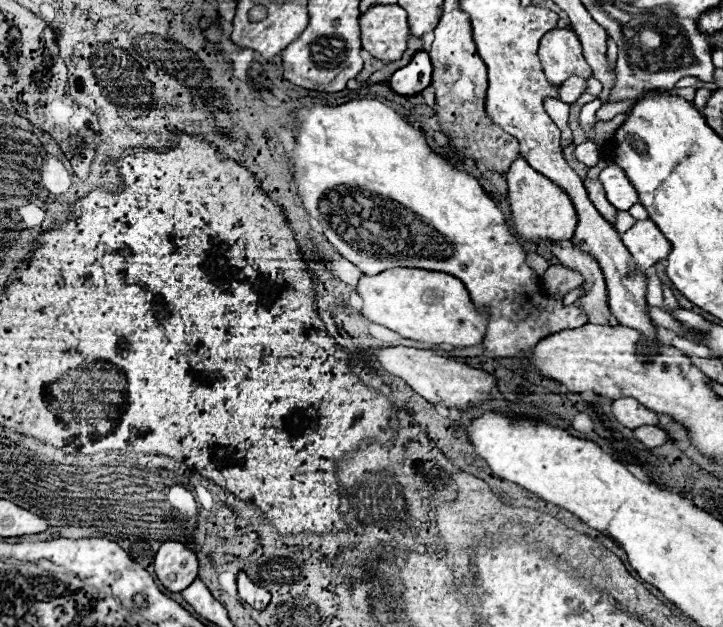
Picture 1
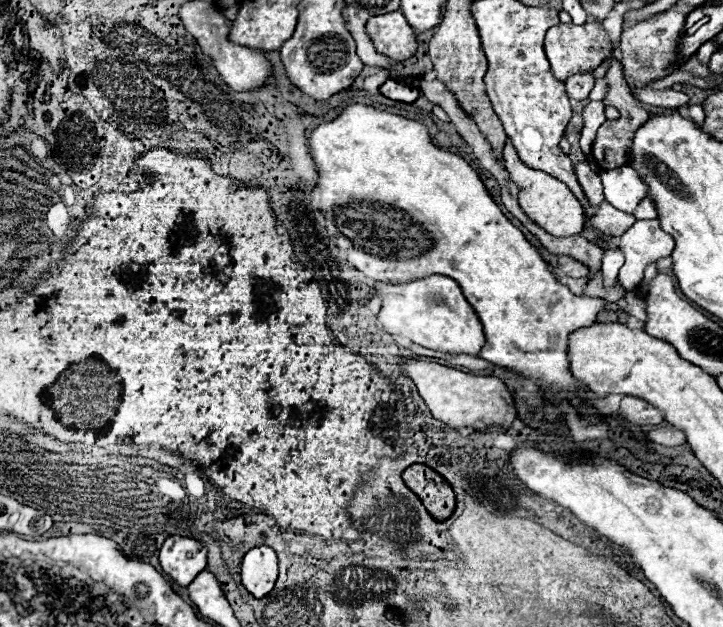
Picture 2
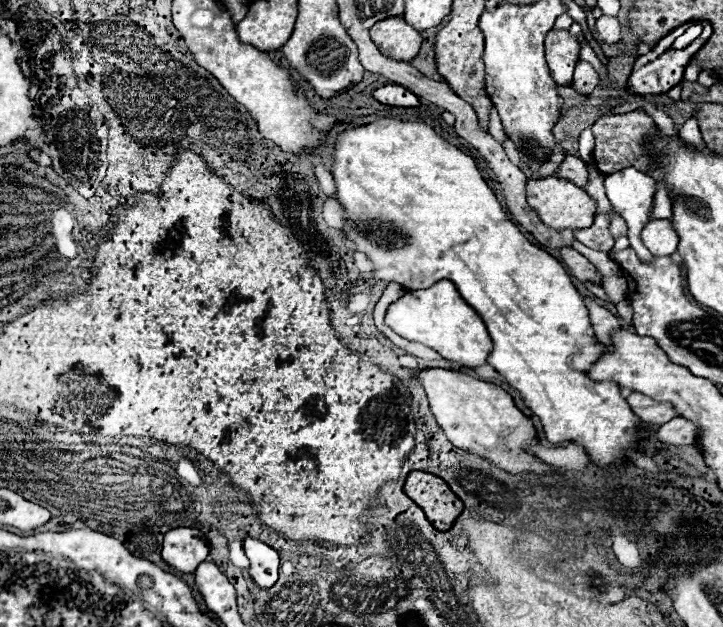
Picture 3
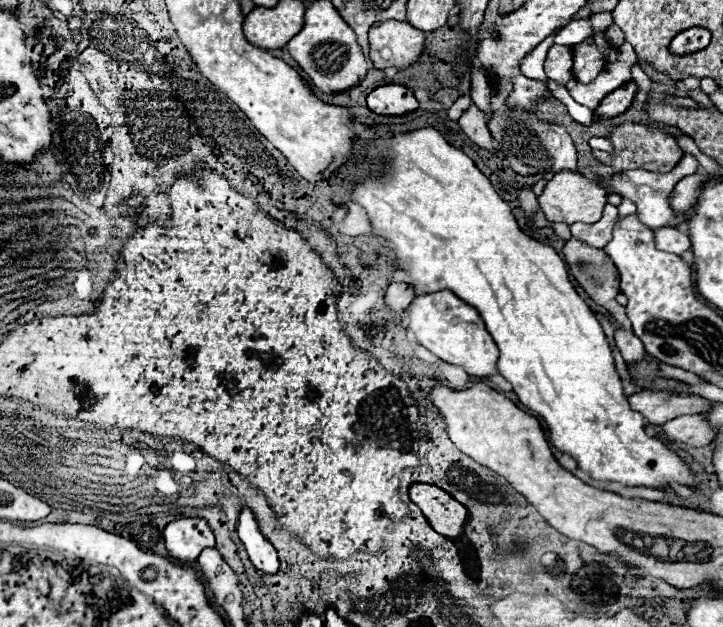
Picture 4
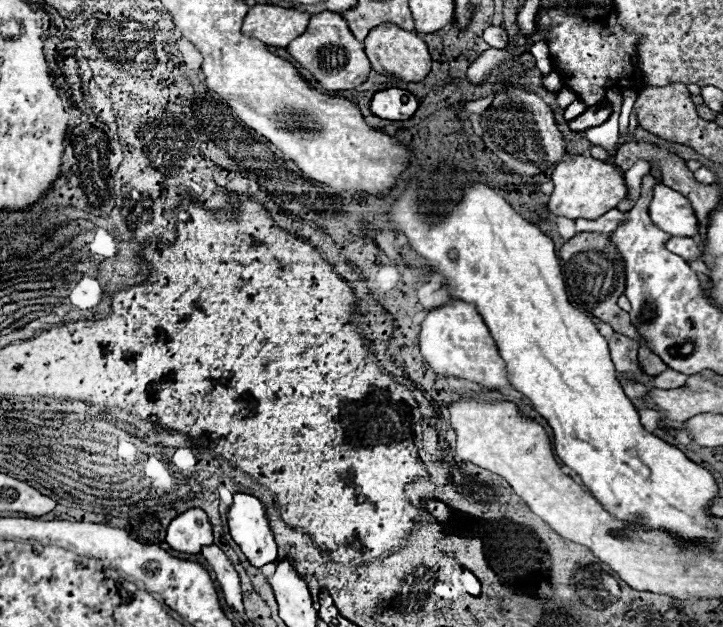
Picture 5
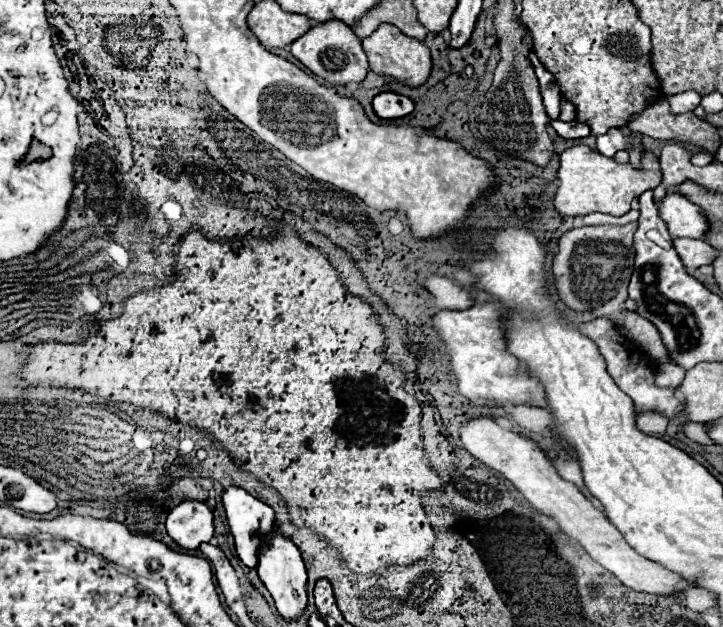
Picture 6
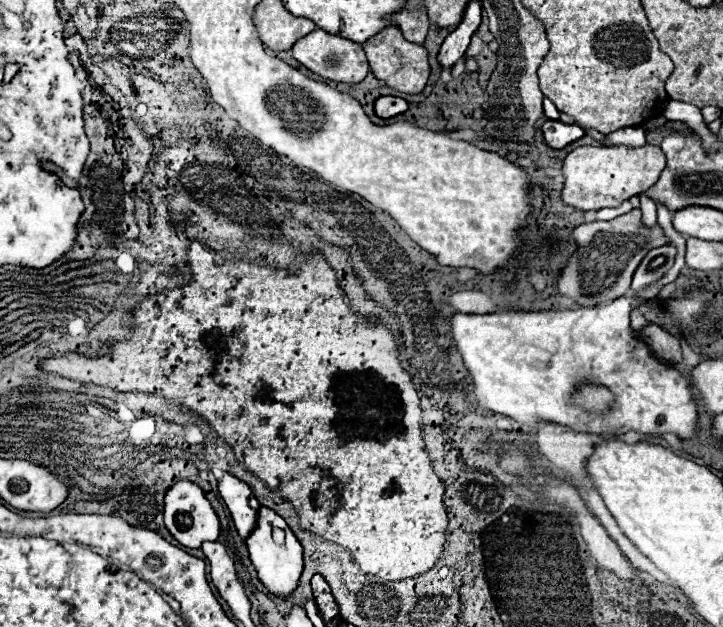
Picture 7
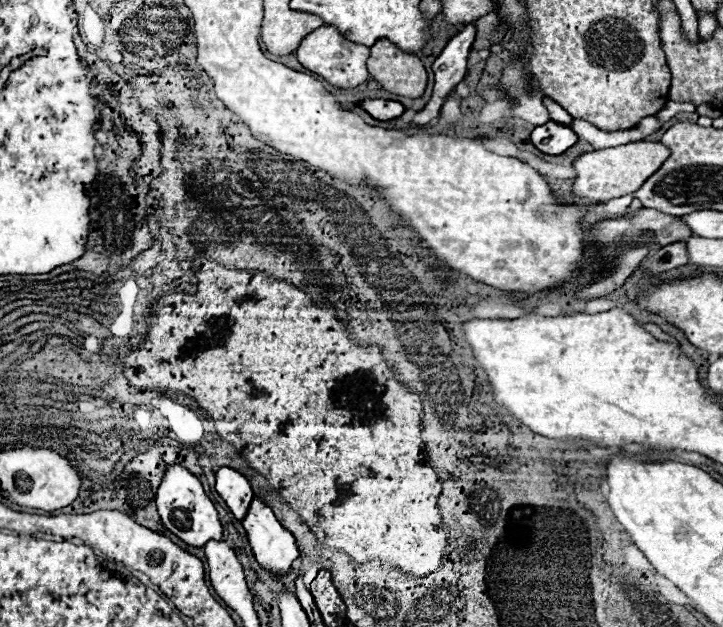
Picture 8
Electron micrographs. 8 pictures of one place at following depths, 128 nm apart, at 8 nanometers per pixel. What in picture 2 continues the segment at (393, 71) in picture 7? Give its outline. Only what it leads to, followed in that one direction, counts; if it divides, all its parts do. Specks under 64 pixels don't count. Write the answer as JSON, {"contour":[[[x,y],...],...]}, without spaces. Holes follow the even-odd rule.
{"contour":[[[398,10],[382,16],[372,16],[366,24],[366,32],[374,48],[394,62],[408,60],[416,54],[416,32],[412,30],[412,26],[408,26],[406,18]]]}

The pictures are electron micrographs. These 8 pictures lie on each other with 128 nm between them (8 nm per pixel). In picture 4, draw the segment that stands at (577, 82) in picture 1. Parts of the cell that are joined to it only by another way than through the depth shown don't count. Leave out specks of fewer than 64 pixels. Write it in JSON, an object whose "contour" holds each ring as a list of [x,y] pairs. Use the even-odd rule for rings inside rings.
{"contour":[[[580,42],[580,44],[574,44],[570,46],[572,48],[572,72],[574,72],[574,78],[578,82],[592,82],[602,66],[606,64],[606,58],[602,56],[602,52],[598,50],[596,42]]]}

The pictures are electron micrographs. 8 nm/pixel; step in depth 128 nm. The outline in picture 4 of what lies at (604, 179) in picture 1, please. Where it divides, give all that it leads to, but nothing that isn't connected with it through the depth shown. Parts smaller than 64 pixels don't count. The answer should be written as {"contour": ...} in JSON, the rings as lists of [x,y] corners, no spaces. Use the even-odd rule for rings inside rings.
{"contour":[[[684,154],[684,160],[680,160],[680,164],[676,166],[676,170],[672,170],[670,174],[652,174],[652,172],[646,172],[646,170],[626,170],[622,174],[616,174],[612,176],[610,180],[610,192],[614,194],[620,194],[622,198],[630,198],[634,204],[636,204],[636,214],[640,218],[640,222],[652,230],[656,228],[664,228],[664,226],[680,226],[686,222],[686,214],[684,212],[672,212],[672,206],[668,202],[668,197],[671,194],[674,184],[688,176],[688,174],[694,174],[698,172],[698,160],[692,156],[692,154]]]}

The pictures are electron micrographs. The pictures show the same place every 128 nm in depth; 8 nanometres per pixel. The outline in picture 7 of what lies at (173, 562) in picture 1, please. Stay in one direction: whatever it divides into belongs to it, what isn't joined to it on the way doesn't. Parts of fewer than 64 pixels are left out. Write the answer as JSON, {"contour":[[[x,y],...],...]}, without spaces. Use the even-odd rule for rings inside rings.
{"contour":[[[180,480],[166,490],[164,522],[166,522],[166,528],[170,530],[170,534],[182,546],[188,546],[188,548],[200,548],[200,544],[204,544],[208,540],[218,540],[218,534],[220,534],[220,522],[218,522],[218,516],[216,516],[212,504],[206,500],[202,488],[190,480]]]}

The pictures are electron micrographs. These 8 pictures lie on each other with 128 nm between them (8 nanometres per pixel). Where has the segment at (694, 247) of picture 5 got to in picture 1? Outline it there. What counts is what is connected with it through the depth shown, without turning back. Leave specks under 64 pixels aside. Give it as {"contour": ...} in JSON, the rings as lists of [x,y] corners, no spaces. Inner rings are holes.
{"contour":[[[652,220],[636,222],[622,236],[622,242],[630,252],[630,262],[634,264],[634,270],[642,274],[646,274],[650,266],[670,254],[670,242],[664,238],[664,234]]]}

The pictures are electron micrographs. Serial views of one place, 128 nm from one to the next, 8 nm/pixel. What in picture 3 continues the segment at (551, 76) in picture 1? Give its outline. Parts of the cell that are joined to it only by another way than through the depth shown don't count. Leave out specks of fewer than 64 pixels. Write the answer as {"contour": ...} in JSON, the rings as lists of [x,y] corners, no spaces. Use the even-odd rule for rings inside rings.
{"contour":[[[602,16],[596,20],[596,32],[590,34],[590,40],[594,44],[598,44],[598,38],[604,44],[616,44],[622,40],[622,24],[618,22],[618,18],[612,16]],[[550,30],[546,36],[546,54],[550,76],[558,86],[572,84],[572,72],[578,62],[578,40],[570,32]]]}

